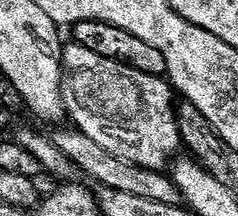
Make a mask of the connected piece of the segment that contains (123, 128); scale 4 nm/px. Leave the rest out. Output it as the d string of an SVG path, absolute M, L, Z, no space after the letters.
M75 42L69 43L62 52L60 61L60 93L64 99L64 110L67 119L86 138L94 138L102 150L110 150L114 158L122 158L134 166L149 168L155 172L167 169L173 163L175 154L182 148L180 127L176 121L177 105L172 105L174 89L167 79L142 74L122 62L110 58L101 58L99 54L90 54L86 46Z

